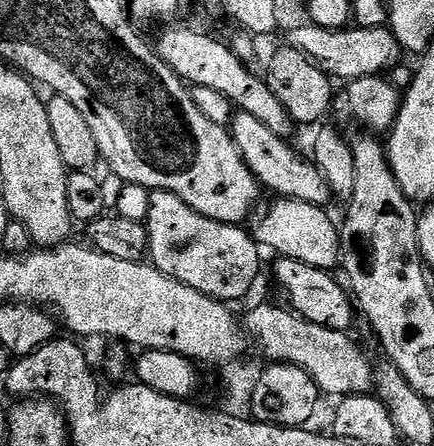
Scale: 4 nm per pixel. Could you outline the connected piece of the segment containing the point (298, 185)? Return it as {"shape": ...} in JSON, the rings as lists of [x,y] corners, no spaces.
{"shape":[[[237,111],[231,120],[231,134],[235,145],[239,149],[239,153],[243,157],[243,161],[247,165],[247,169],[251,169],[251,173],[257,178],[258,183],[266,192],[274,191],[273,195],[282,199],[294,199],[295,201],[309,202],[313,206],[328,208],[330,206],[329,199],[334,198],[332,189],[327,185],[327,181],[323,177],[323,173],[308,158],[305,159],[292,147],[289,139],[279,137],[275,133],[271,133],[271,129],[267,129],[267,125],[263,125],[263,121],[251,117],[251,113],[246,111]]]}

